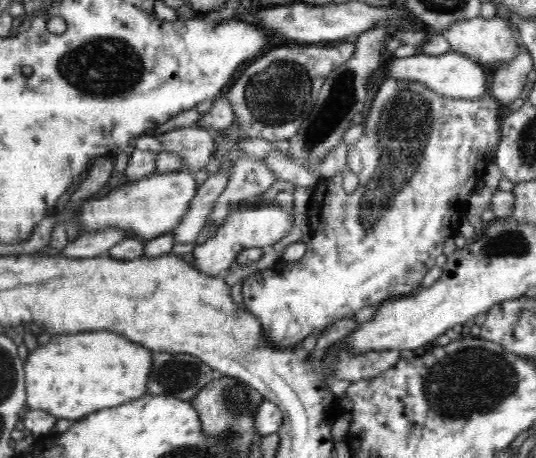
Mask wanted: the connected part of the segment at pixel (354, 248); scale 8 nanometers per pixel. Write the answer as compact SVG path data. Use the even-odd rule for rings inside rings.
M385 79L383 81L376 93L376 97L374 97L366 120L362 121L363 135L354 145L348 145L342 150L348 159L348 169L354 175L357 175L357 179L359 179L358 187L348 194L344 189L345 186L342 186L344 176L341 172L329 178L318 179L312 189L313 193L307 207L307 216L312 233L310 233L311 239L307 243L304 257L295 262L286 261L282 270L276 270L274 265L272 265L272 267L268 267L264 271L256 271L256 273L248 276L243 281L242 296L244 297L244 307L260 318L260 328L262 328L262 334L264 334L268 344L274 344L274 346L296 346L302 343L311 333L320 334L326 327L336 323L339 319L354 317L354 314L362 307L380 305L391 297L409 296L421 288L423 277L432 267L436 266L436 257L440 257L443 253L444 241L448 237L454 237L457 233L463 212L466 211L465 204L470 195L474 194L478 182L484 177L484 170L487 167L488 160L493 163L495 161L496 151L501 138L500 109L501 103L488 95L488 93L474 100L452 99L435 93L422 83L395 81L394 79Z

